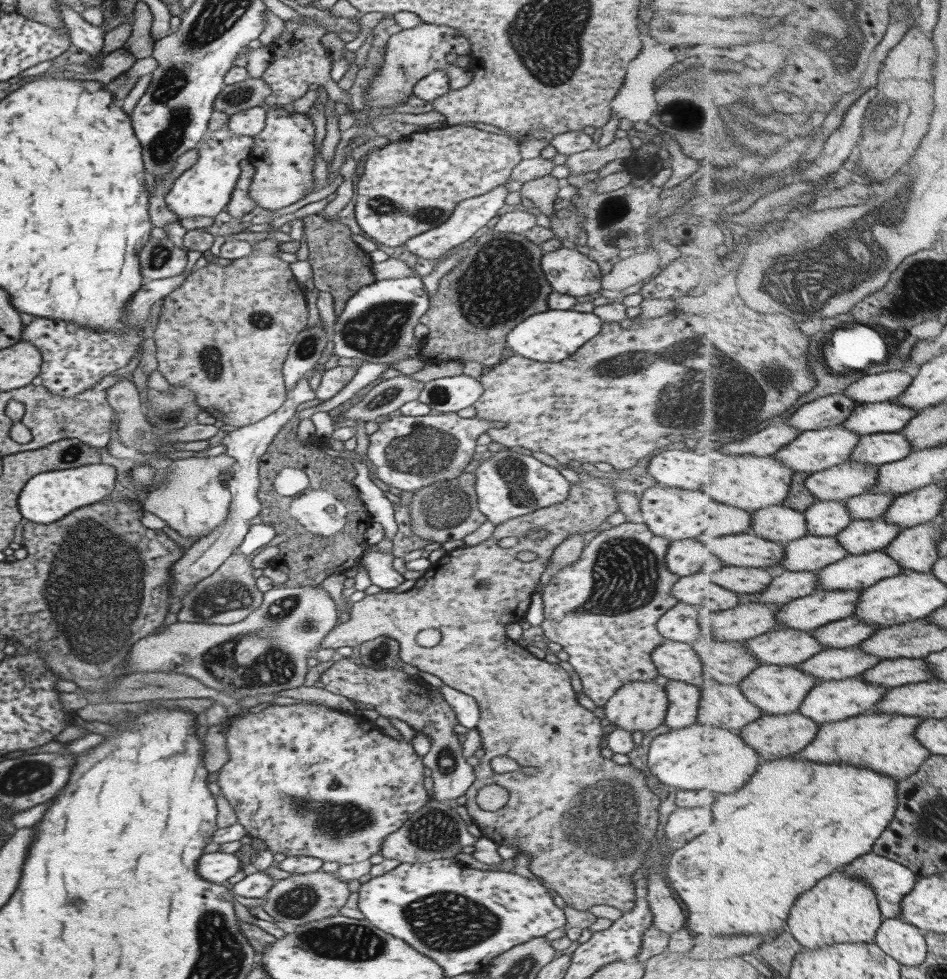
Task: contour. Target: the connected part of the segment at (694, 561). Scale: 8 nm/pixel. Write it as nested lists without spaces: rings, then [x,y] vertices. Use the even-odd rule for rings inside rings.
[[[698,538],[670,542],[664,560],[668,570],[678,578],[697,573],[700,571],[699,566],[705,564],[705,560],[711,560],[711,564],[715,560],[713,548],[711,548],[711,554],[705,554],[705,550],[701,548],[700,539]]]

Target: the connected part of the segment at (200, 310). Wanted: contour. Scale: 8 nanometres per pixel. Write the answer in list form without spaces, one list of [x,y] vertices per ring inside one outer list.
[[[274,239],[259,240],[251,245],[251,247],[253,247],[251,254],[241,256],[241,258],[233,260],[233,262],[226,266],[205,264],[204,267],[190,272],[173,292],[166,294],[162,298],[158,321],[155,330],[153,330],[157,372],[163,376],[170,386],[185,386],[185,388],[193,394],[197,406],[207,412],[207,414],[210,414],[216,420],[221,420],[224,424],[230,424],[237,428],[247,426],[256,420],[261,420],[265,418],[265,416],[269,416],[269,414],[275,412],[275,410],[283,404],[286,398],[286,392],[281,372],[282,365],[286,360],[289,347],[294,341],[295,336],[299,334],[299,331],[305,327],[305,322],[307,322],[307,308],[305,307],[304,293],[299,286],[297,286],[289,264],[277,256],[279,243],[281,242]]]

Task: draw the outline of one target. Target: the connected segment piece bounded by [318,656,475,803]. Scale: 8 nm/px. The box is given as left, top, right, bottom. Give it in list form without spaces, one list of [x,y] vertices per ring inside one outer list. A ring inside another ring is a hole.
[[[339,657],[325,669],[318,678],[327,692],[352,699],[360,705],[370,704],[379,716],[395,718],[408,724],[414,732],[429,738],[429,751],[422,756],[422,763],[431,770],[433,796],[441,802],[449,802],[463,796],[475,780],[473,767],[461,754],[461,744],[455,737],[453,726],[457,726],[455,712],[449,708],[437,687],[425,685],[413,680],[411,675],[393,667],[371,668],[358,663],[350,657]],[[411,686],[417,686],[417,692],[411,692]],[[437,700],[437,702],[435,702]]]

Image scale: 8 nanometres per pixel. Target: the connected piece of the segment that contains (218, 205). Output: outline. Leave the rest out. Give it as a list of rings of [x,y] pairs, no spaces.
[[[227,124],[213,130],[205,142],[197,146],[197,161],[176,177],[163,201],[178,217],[178,221],[189,217],[211,217],[225,210],[231,191],[239,178],[239,162],[247,159],[254,147],[254,139],[230,132]]]

